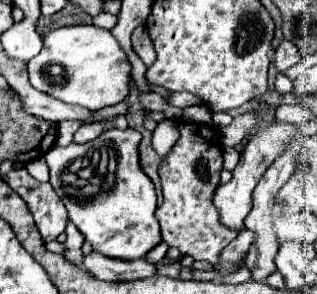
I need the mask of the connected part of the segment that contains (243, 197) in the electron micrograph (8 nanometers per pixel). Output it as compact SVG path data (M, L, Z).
M270 120L264 128L260 128L260 132L246 144L244 152L240 154L240 162L232 172L232 180L228 184L222 184L216 188L214 192L214 206L220 214L222 226L226 228L234 228L234 232L240 232L244 228L244 218L250 214L252 210L252 192L258 186L262 174L266 172L266 168L270 166L270 162L284 150L284 146L288 144L290 134L296 130L296 126L290 124L278 124L276 120Z

